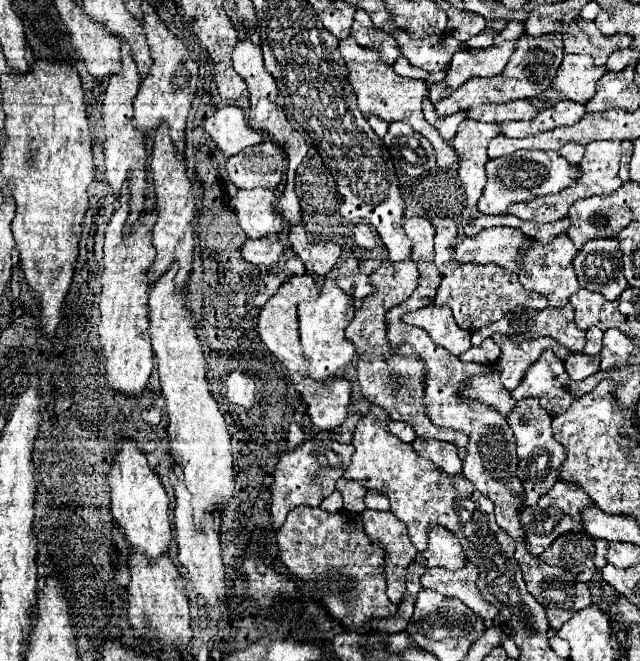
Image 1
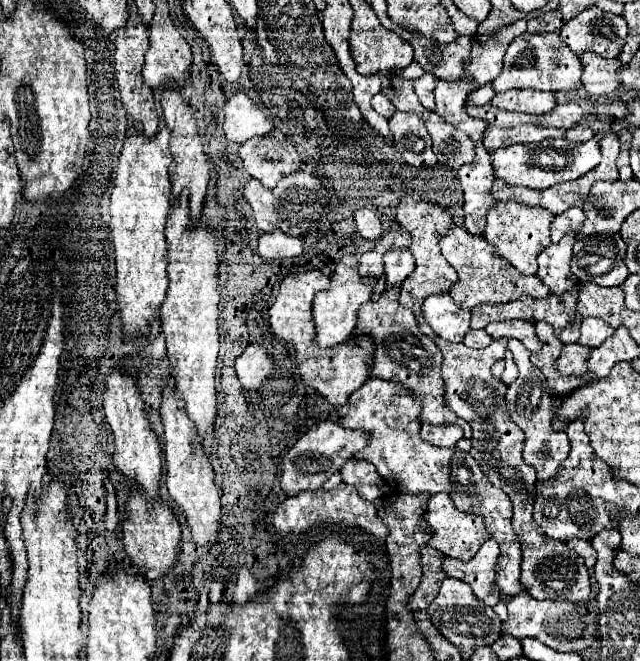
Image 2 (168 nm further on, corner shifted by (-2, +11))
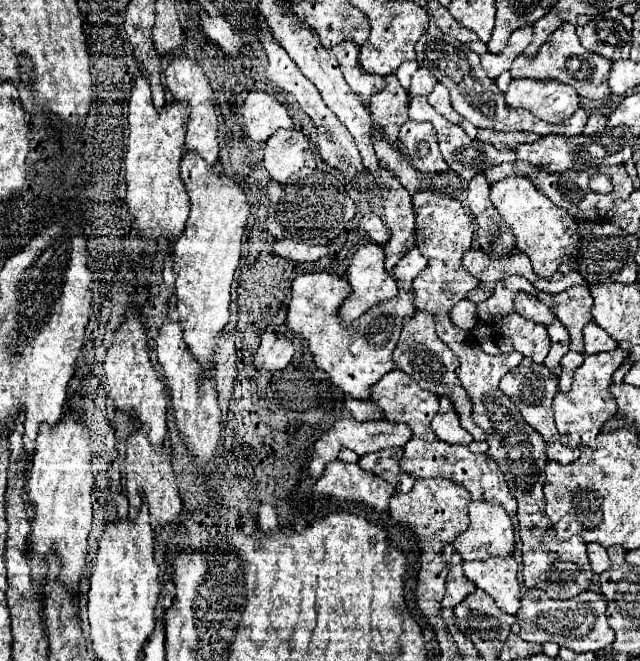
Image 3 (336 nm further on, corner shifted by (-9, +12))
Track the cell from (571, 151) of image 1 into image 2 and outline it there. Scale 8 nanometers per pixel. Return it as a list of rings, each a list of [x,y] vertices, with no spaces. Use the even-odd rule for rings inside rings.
[[[575,125],[567,131],[567,141],[573,141],[573,143],[587,143],[591,137],[595,135],[595,131],[589,127],[589,125]]]

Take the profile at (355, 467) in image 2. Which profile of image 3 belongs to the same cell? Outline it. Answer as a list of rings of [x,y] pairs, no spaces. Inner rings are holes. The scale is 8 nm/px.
[[[388,448],[388,450],[380,450],[368,456],[360,458],[360,466],[364,470],[374,472],[380,478],[386,478],[388,482],[392,482],[394,486],[400,482],[404,470],[400,468],[400,458],[404,456],[402,448]]]

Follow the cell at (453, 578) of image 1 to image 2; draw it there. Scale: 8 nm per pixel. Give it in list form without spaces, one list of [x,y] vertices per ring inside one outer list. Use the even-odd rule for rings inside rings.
[[[489,539],[481,545],[477,555],[469,561],[459,561],[451,557],[443,557],[441,569],[447,573],[447,577],[455,577],[465,581],[477,599],[487,603],[489,607],[497,605],[501,595],[495,587],[495,561],[499,555],[499,545],[495,539]]]

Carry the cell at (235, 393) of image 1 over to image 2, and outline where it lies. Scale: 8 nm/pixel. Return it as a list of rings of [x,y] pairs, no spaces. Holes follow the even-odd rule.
[[[249,345],[237,359],[235,359],[235,371],[239,377],[239,383],[247,390],[257,390],[261,381],[271,371],[271,357],[265,353],[261,345]]]

